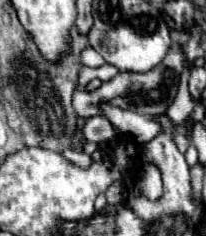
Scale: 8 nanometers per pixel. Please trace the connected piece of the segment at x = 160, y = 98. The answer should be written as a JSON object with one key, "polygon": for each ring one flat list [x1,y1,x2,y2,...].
{"polygon":[[173,44,169,54,165,56,165,60,149,72,143,72,143,74,139,74,139,72,119,72,113,80,101,84,101,88,95,90,95,92,87,92,87,90,75,92,73,94,75,114,81,116,81,118,91,118,91,116,99,114,99,108,97,108,99,102,109,102,113,106,119,106,119,108,125,108,125,110,131,110,131,112,137,112,137,114,147,114,147,116,163,114,177,96,181,70,183,70,183,54,179,52,179,44]]}

